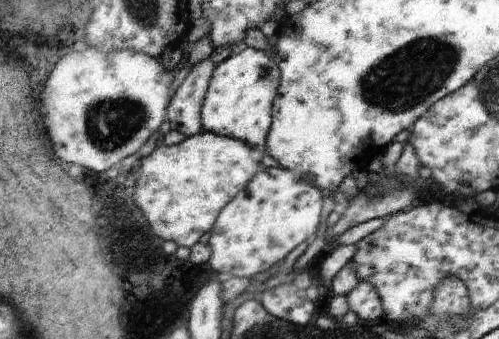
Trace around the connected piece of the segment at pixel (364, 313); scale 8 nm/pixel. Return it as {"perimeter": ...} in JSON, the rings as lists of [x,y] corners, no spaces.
{"perimeter":[[[359,282],[353,290],[345,296],[349,310],[357,316],[359,322],[381,322],[383,318],[383,302],[377,294],[377,288],[369,282]]]}

